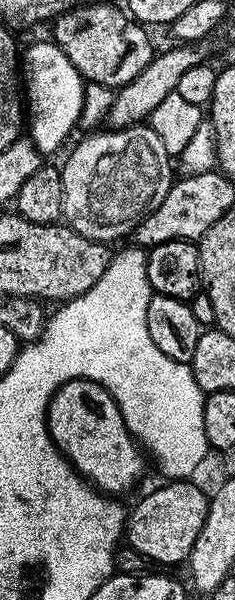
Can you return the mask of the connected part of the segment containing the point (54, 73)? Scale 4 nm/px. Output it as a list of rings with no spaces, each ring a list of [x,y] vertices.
[[[48,42],[48,44],[31,44],[21,56],[21,76],[25,81],[25,112],[29,117],[29,139],[37,146],[37,150],[44,154],[50,154],[50,152],[55,152],[67,139],[71,136],[71,131],[76,131],[77,125],[79,123],[79,115],[83,109],[83,90],[85,87],[85,81],[82,76],[80,76],[79,71],[73,66],[73,62],[69,62],[69,58],[65,58],[65,54],[59,49],[59,45],[54,42]]]

